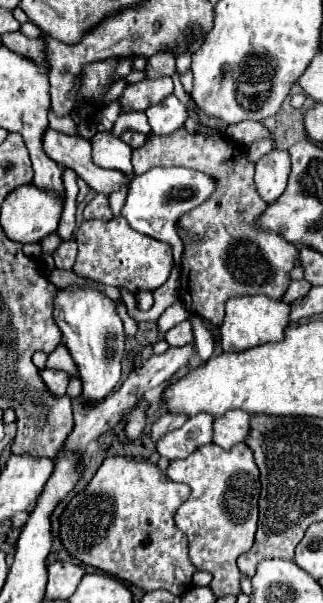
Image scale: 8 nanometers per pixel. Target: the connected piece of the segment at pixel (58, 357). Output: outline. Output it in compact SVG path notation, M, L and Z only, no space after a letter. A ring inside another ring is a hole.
M59 344L55 348L55 352L49 354L49 358L45 362L45 368L57 368L57 370L63 370L63 372L67 372L71 376L79 376L79 368L73 362L75 360L71 358L69 350L65 348L65 344Z

